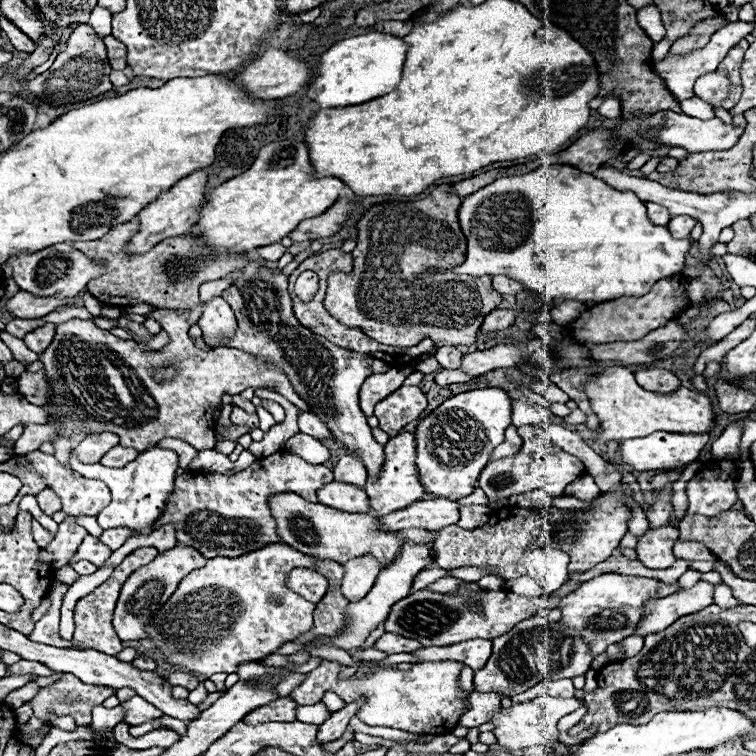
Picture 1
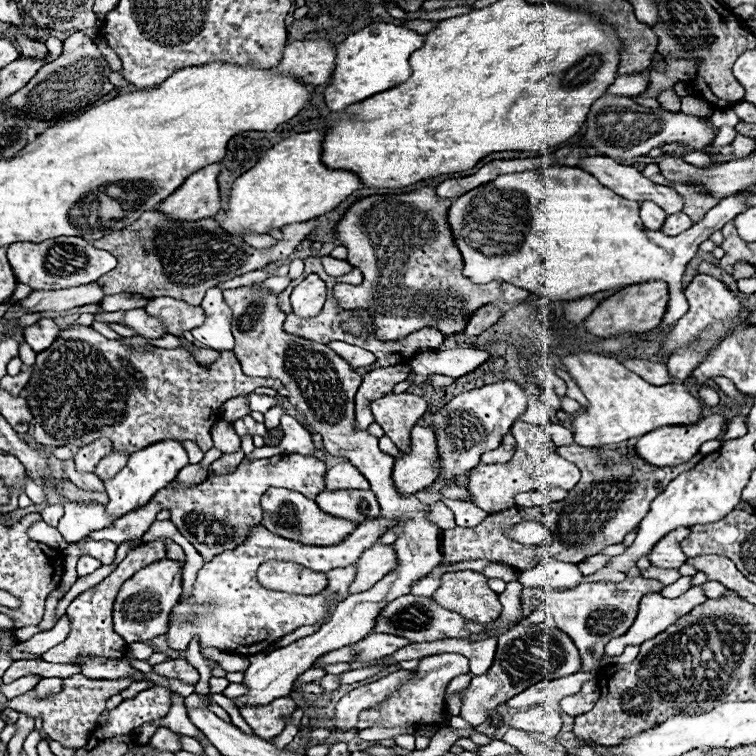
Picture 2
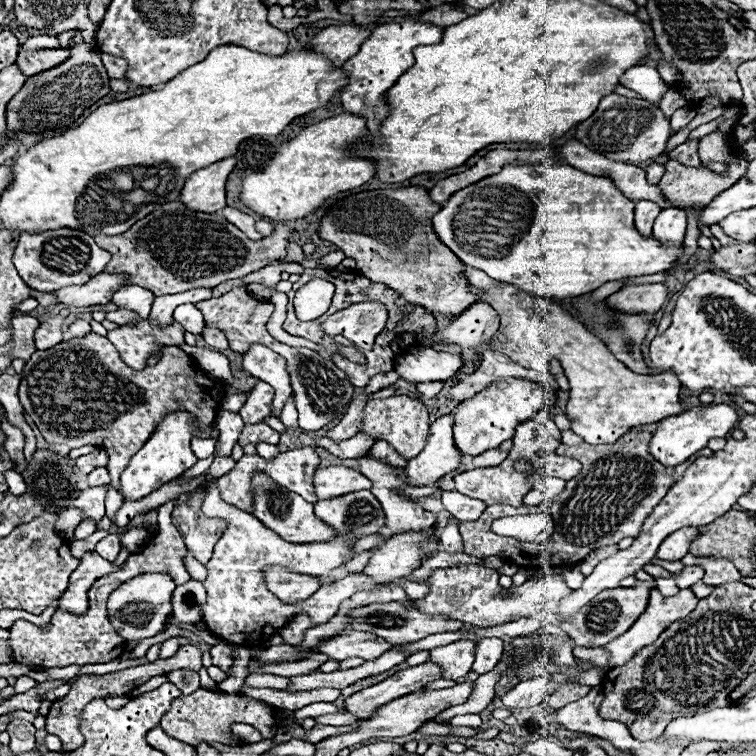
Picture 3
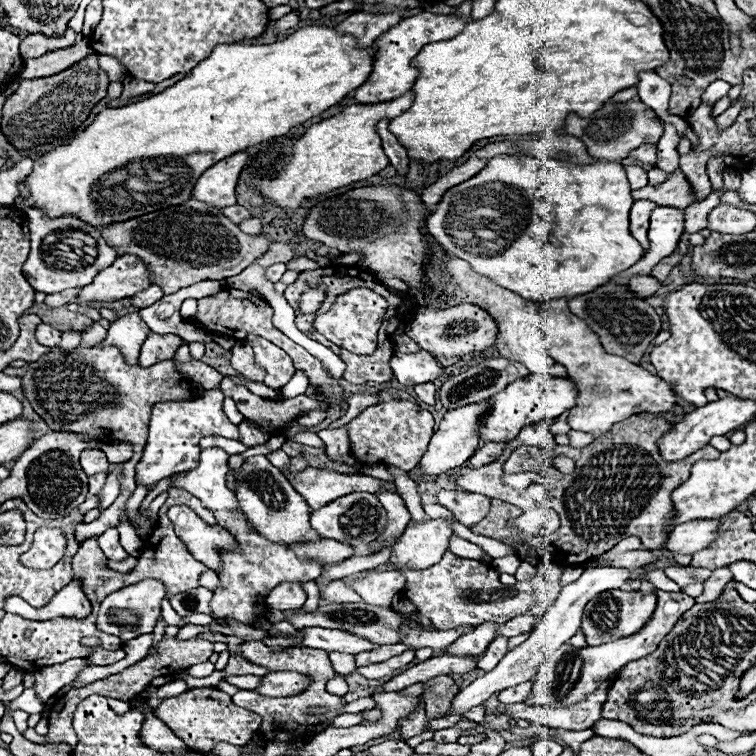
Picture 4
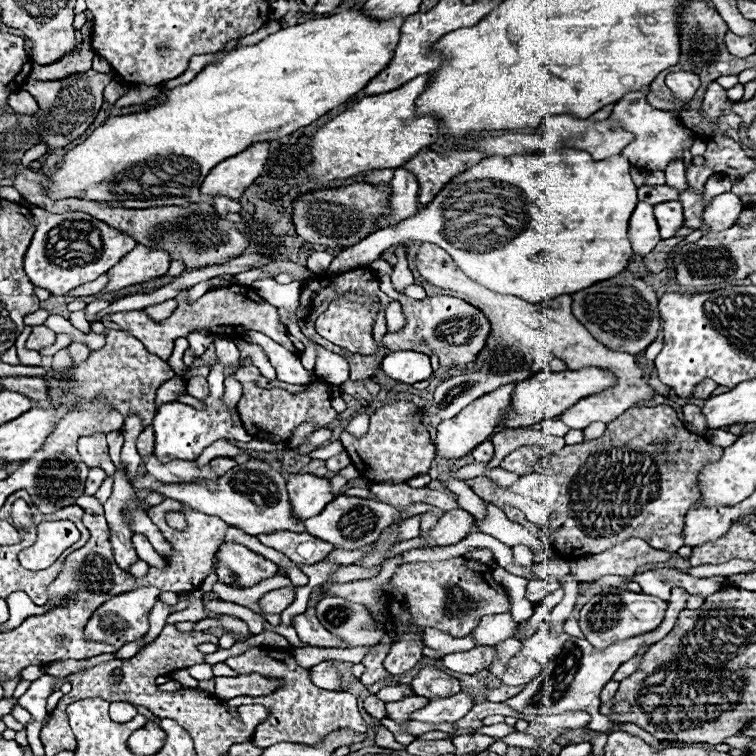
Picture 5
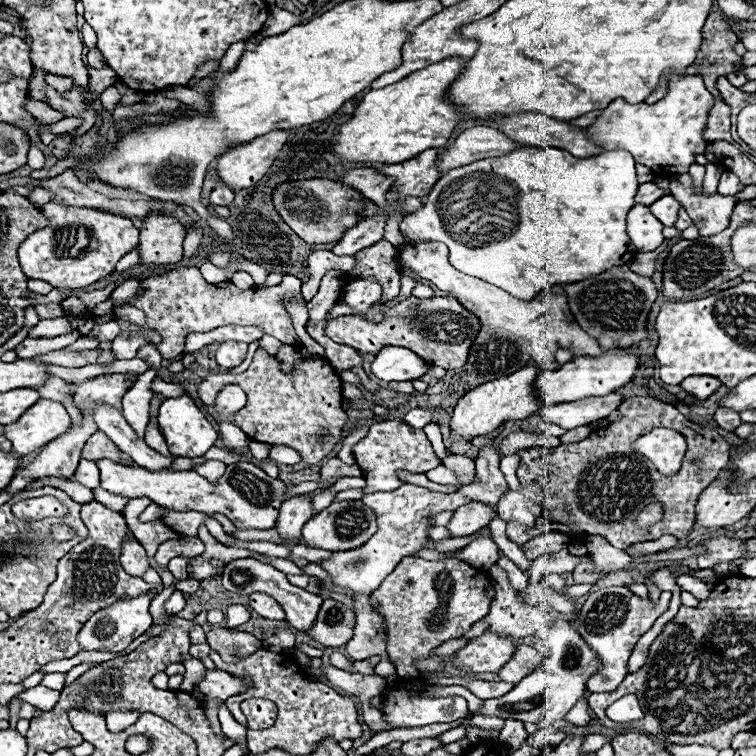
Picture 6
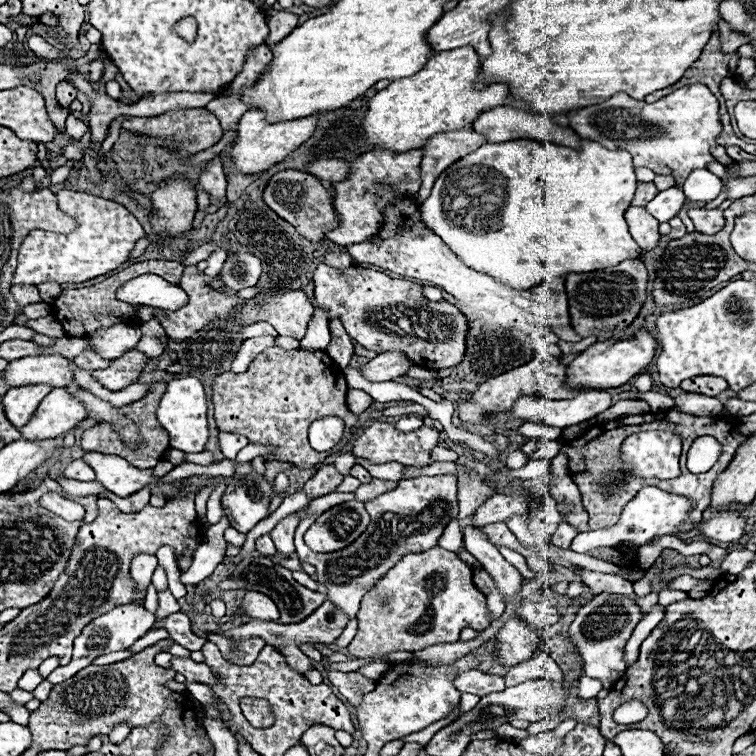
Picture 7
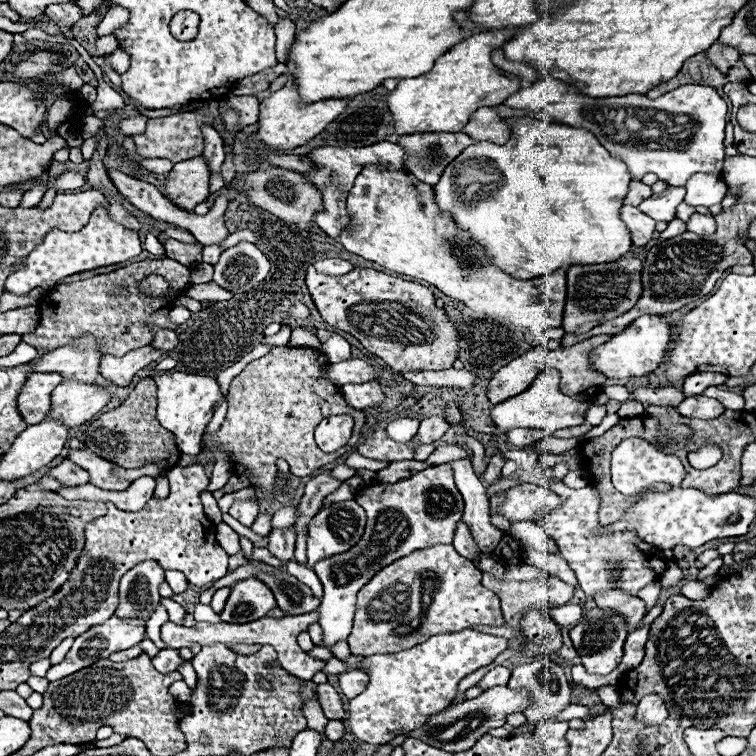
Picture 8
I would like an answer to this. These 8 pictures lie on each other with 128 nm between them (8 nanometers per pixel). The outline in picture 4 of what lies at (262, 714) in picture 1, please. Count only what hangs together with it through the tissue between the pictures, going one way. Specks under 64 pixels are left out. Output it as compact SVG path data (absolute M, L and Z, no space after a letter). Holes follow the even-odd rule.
M196 688L196 690L188 690L184 694L180 694L180 696L166 698L156 708L156 714L192 750L204 752L204 754L210 752L220 742L228 742L228 744L236 744L236 746L248 744L252 734L256 734L262 724L262 718L256 712L234 706L232 698L228 694L214 690L214 688Z

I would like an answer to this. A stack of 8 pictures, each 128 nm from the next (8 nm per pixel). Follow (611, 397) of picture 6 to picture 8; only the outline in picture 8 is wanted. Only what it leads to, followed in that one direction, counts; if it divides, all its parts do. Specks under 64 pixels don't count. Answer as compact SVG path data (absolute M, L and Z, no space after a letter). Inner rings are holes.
M555 369L544 370L540 378L524 392L518 394L516 398L509 398L494 406L491 410L491 417L494 424L502 430L508 432L512 428L534 428L534 430L546 430L546 432L556 432L560 428L570 428L570 426L580 426L586 420L586 412L592 406L604 406L608 404L608 396L604 393L592 395L592 398L568 398L559 390L560 374Z

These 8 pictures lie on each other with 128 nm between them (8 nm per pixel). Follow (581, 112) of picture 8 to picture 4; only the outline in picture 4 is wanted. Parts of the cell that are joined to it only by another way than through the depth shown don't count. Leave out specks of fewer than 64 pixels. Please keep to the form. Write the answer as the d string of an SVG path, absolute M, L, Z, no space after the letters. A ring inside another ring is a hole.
M644 144L644 146L636 148L636 150L630 154L630 158L640 160L640 162L644 162L644 164L656 164L656 146Z

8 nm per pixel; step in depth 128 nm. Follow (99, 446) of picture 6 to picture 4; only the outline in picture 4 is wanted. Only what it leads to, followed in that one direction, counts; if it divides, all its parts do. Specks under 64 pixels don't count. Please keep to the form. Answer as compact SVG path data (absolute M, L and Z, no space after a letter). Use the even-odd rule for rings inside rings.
M84 450L80 456L80 464L88 476L98 472L108 472L110 462L106 460L106 454L102 450Z

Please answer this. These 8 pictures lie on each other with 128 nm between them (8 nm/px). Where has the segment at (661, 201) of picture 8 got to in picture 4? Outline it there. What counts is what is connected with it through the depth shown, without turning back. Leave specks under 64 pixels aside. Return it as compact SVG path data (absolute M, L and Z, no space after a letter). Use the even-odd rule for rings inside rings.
M656 206L650 216L650 230L648 230L650 250L648 250L648 254L636 266L618 274L614 278L614 282L626 284L636 274L650 274L652 268L662 258L670 256L676 250L682 232L684 232L684 212L678 208L670 208L670 206Z

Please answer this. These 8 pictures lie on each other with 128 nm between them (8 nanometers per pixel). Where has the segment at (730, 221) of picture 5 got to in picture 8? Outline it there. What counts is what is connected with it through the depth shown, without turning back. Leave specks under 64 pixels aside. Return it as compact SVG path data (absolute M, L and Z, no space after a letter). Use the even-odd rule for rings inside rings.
M692 214L686 226L690 232L696 232L696 234L714 234L716 232L716 220L712 214Z

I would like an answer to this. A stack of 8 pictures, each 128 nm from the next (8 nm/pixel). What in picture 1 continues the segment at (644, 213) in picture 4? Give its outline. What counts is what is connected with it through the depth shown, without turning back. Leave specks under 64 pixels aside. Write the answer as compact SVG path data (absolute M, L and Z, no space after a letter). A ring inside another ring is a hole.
M646 202L646 208L648 208L648 216L650 216L650 220L652 220L654 224L666 226L666 224L670 222L670 212L668 212L668 208L664 208L664 206L656 204L656 202Z

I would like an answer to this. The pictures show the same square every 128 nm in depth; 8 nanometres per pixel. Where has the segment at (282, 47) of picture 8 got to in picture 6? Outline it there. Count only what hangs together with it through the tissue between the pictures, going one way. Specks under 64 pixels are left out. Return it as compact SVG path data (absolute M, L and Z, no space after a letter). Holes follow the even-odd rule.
M274 8L274 10L272 10L272 14L268 16L266 24L262 26L260 34L262 34L264 38L268 38L268 36L276 36L276 34L286 32L288 28L292 28L292 26L296 26L296 24L300 24L300 22L302 22L302 18L296 18L294 14L286 12L286 10Z

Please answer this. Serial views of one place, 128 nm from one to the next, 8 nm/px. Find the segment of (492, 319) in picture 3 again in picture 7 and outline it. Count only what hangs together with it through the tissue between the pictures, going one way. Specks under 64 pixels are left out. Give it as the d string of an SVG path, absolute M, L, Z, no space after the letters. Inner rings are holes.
M320 264L314 272L314 298L318 306L326 308L330 312L330 318L340 318L346 332L352 340L356 340L366 350L384 352L384 350L400 350L404 352L416 366L428 368L428 370L440 370L440 368L452 368L458 366L466 354L466 334L468 334L468 322L466 316L450 302L430 302L422 296L422 286L408 282L408 280L394 280L382 272L368 270L368 268L346 268L346 270L334 270L326 264Z

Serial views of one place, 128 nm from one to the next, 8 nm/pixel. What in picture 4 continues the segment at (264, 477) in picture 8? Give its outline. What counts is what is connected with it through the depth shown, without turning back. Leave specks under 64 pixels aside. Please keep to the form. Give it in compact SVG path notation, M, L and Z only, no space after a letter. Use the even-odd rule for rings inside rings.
M227 376L221 381L220 389L224 396L228 396L236 402L236 406L244 414L244 418L248 418L252 422L260 422L260 424L264 422L264 428L272 430L272 432L282 428L288 420L294 420L308 410L316 410L316 406L324 408L324 402L318 402L304 394L296 396L292 400L280 400L280 398L266 400L266 398L252 394L250 390L231 381Z

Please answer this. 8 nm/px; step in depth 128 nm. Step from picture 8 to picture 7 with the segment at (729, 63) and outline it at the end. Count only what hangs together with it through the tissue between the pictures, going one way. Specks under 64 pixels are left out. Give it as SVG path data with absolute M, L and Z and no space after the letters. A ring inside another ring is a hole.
M720 20L720 42L722 42L722 50L724 52L728 52L728 54L732 54L732 52L736 52L746 40L750 42L750 38L746 36L746 34L742 34L742 32L734 32L732 30L732 26L728 24L728 22L724 22L724 20Z

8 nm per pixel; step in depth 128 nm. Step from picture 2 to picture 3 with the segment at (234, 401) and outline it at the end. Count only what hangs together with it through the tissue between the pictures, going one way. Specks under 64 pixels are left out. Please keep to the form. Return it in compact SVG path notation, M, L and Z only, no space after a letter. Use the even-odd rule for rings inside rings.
M220 410L216 424L220 430L220 448L214 452L214 456L230 456L232 446L238 442L240 426L244 426L244 422L242 422L238 412Z

